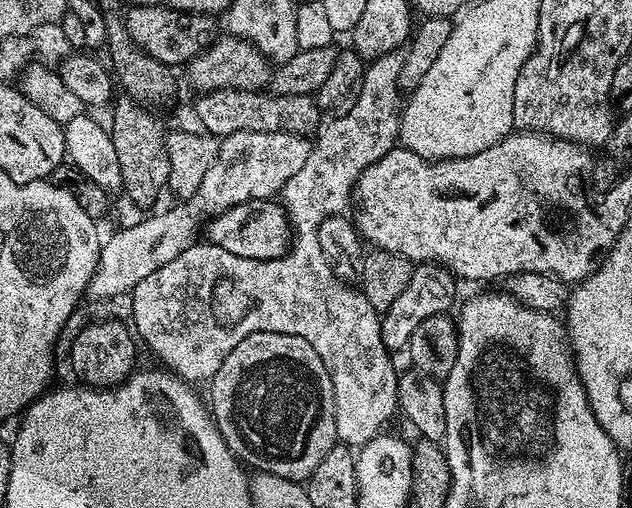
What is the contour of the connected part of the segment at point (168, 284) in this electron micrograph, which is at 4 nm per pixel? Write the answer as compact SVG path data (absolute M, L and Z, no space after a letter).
M395 52L390 55L379 56L378 59L371 61L364 70L361 93L354 104L353 109L349 113L333 117L325 123L325 126L317 133L317 140L313 141L310 154L306 158L305 165L286 182L286 186L280 195L281 203L289 216L289 224L293 227L293 241L289 245L289 250L284 256L278 257L276 260L255 260L254 258L238 258L238 254L230 254L230 250L222 250L222 246L210 244L207 242L197 242L192 244L186 250L182 250L182 254L178 254L178 258L174 258L174 262L166 262L166 266L158 266L158 270L154 270L154 274L150 274L147 278L142 278L142 282L138 282L138 286L132 289L130 299L132 299L132 320L131 327L134 329L135 335L139 337L144 344L157 356L165 369L176 373L182 380L189 382L197 382L196 380L211 381L213 374L218 370L218 366L222 366L222 362L226 358L226 354L230 354L230 350L234 350L234 346L238 346L238 342L242 342L242 338L250 338L250 334L258 334L259 332L277 332L278 334L294 334L298 338L306 338L306 342L310 342L310 346L314 346L314 350L318 350L318 358L322 358L322 362L326 366L326 370L330 374L330 382L334 386L334 410L336 411L336 438L339 443L349 446L363 446L371 442L375 436L381 435L382 428L380 426L387 422L388 418L397 413L398 405L396 402L396 382L398 379L398 371L392 365L389 349L384 347L384 339L380 336L381 313L377 312L374 306L370 306L370 302L366 299L363 292L355 287L349 286L343 279L338 277L323 254L315 243L316 229L327 216L343 215L351 207L357 178L362 174L362 170L366 170L366 166L373 165L379 158L389 152L397 145L399 141L400 117L402 115L402 93L398 86L398 73L403 62L403 55Z

